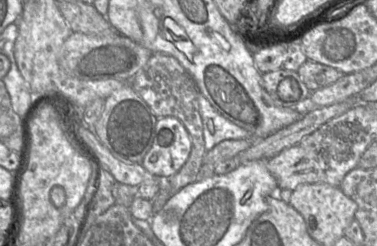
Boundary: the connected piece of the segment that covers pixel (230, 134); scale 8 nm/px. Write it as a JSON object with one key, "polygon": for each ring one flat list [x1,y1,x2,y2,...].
{"polygon":[[200,92,198,101,206,151,211,150,224,140,240,140,252,137,250,132,220,115]]}

